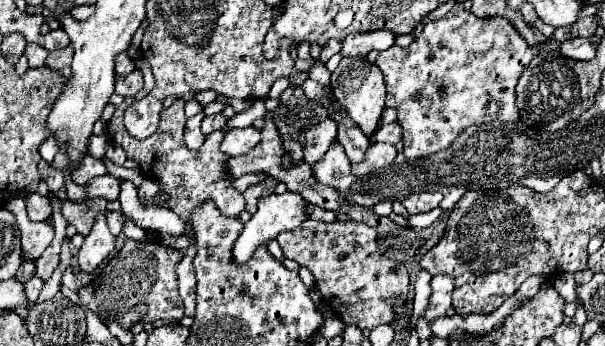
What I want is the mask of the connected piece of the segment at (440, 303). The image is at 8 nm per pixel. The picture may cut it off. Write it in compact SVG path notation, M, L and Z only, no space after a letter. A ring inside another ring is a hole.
M436 275L436 277L432 277L430 287L432 287L432 295L430 295L432 307L428 307L426 315L424 315L428 321L438 317L438 315L444 315L446 309L452 307L450 297L454 291L454 279L448 275Z

